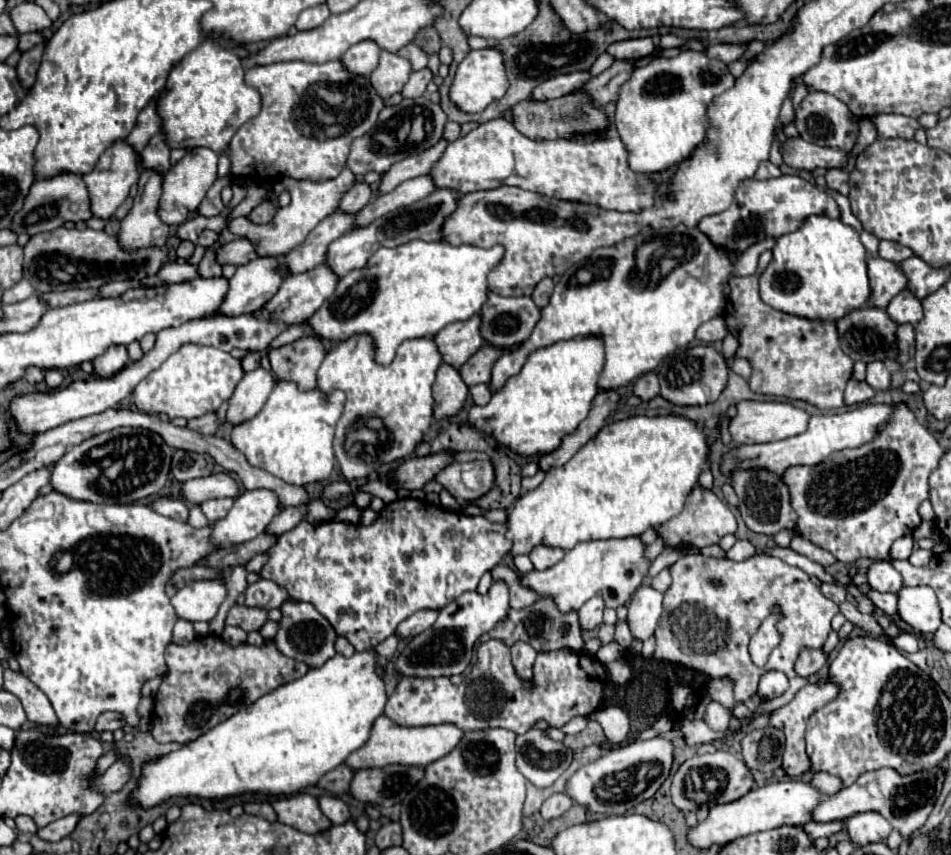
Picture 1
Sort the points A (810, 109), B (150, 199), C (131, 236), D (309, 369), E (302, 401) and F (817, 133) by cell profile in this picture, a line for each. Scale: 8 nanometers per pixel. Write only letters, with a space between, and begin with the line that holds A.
A F
B C
D
E

